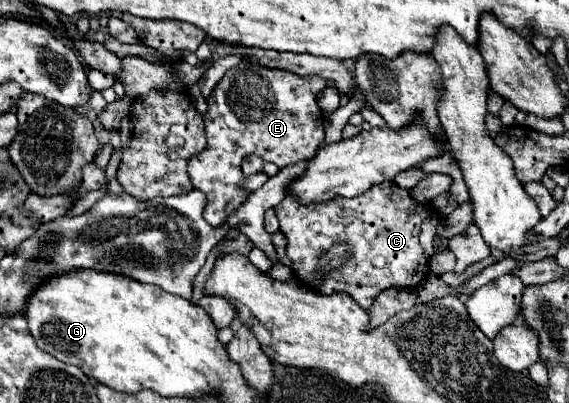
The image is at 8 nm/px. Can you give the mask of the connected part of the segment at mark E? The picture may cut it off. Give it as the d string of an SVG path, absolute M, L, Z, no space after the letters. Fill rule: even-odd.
M240 64L224 74L224 78L208 96L208 112L204 116L208 146L204 148L204 152L192 156L188 164L188 174L194 188L202 190L208 198L208 204L204 208L204 220L210 226L218 228L226 224L226 216L230 216L230 212L234 212L234 208L238 208L238 204L242 204L242 200L246 200L248 196L248 192L242 188L244 174L240 162L244 160L244 156L256 154L262 160L274 162L278 168L284 168L316 154L316 150L324 142L324 116L316 104L316 96L326 86L328 82L320 76L298 76L294 72L262 68L256 64Z

